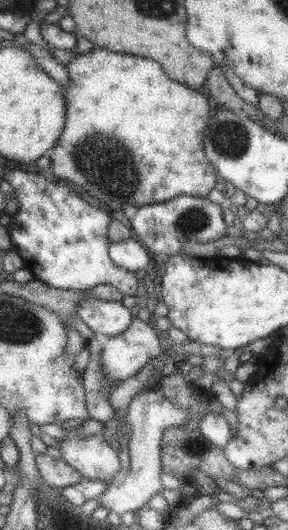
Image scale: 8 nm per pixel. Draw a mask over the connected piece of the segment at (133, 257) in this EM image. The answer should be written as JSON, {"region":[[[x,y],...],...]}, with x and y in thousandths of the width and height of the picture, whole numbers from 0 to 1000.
{"region":[[[469,449],[378,458],[375,485],[399,502],[448,513],[490,509],[517,494],[507,468]]]}

